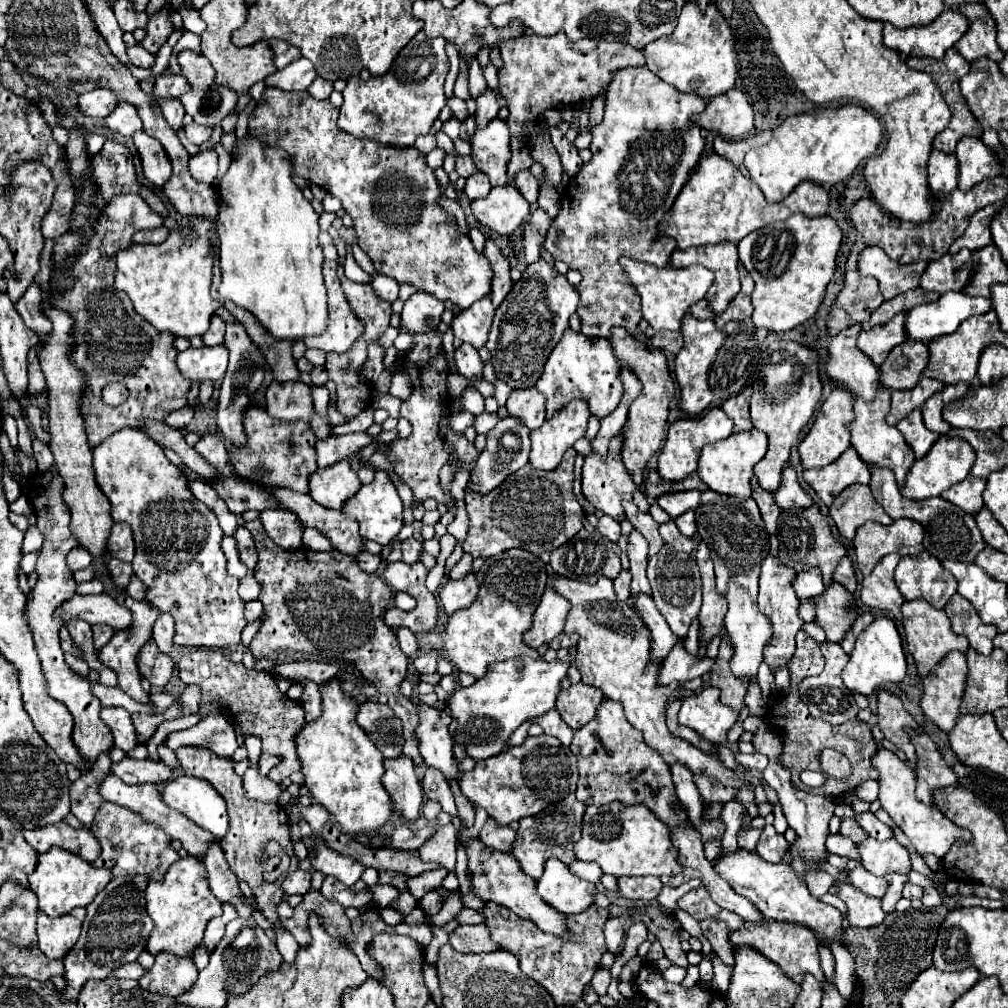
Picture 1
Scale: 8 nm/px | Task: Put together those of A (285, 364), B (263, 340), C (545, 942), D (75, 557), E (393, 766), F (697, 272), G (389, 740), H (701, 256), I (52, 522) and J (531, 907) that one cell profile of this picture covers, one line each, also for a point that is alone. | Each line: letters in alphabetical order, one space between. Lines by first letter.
A B
C
D
E
F
G
H
I
J

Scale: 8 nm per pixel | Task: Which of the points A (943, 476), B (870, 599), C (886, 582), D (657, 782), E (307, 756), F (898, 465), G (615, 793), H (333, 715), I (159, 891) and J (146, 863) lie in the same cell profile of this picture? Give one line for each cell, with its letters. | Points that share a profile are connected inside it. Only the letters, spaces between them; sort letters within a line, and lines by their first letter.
A
B C
D G
E H
F
I
J

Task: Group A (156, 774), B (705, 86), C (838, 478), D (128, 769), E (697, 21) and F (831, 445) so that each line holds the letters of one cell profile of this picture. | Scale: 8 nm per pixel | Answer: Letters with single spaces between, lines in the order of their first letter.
A D
B E
C
F

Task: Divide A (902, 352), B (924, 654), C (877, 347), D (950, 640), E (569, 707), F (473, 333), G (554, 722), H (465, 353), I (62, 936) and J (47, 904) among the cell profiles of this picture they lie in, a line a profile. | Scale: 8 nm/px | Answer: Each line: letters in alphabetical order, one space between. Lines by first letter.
A
B D
C
E
F
G
H
I
J

